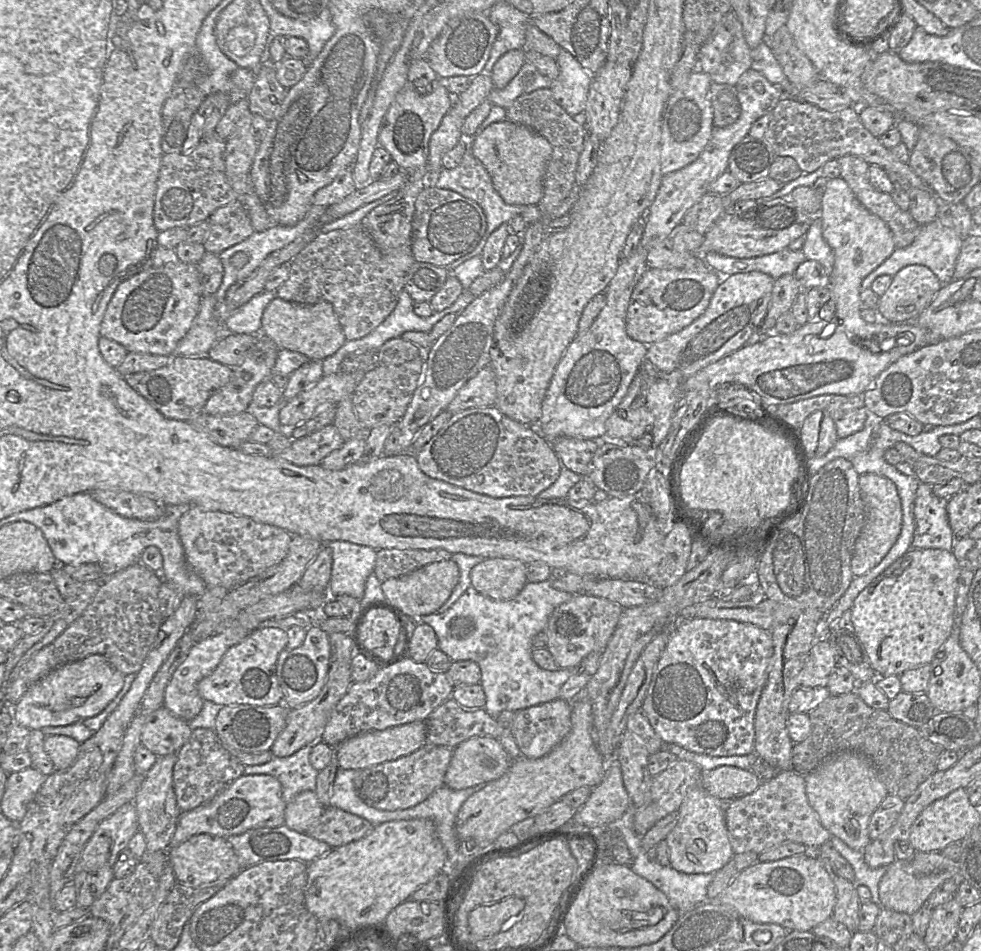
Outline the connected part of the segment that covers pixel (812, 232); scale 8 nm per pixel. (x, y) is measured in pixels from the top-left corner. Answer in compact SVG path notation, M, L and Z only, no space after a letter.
M820 212L812 218L808 231L805 234L805 243L802 251L807 260L815 260L823 265L830 276L835 257L832 248L823 238Z

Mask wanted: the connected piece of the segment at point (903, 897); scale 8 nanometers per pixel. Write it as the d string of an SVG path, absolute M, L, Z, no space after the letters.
M916 852L910 859L896 859L879 883L879 906L913 915L944 881L959 875L959 862L943 856L940 852Z

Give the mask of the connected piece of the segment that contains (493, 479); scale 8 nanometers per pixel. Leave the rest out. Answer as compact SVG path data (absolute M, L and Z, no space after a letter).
M495 406L452 414L415 458L427 476L494 498L538 496L561 471L559 457L539 431L505 416Z

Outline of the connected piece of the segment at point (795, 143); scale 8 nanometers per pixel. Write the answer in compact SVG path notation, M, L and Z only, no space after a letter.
M783 96L770 112L764 139L771 146L776 156L792 157L803 173L814 172L827 161L845 155L862 158L869 165L877 165L886 172L895 172L907 179L912 187L929 189L925 181L919 177L908 163L901 162L890 149L882 145L878 137L864 127L858 109L847 107L828 111L814 104L791 96Z

